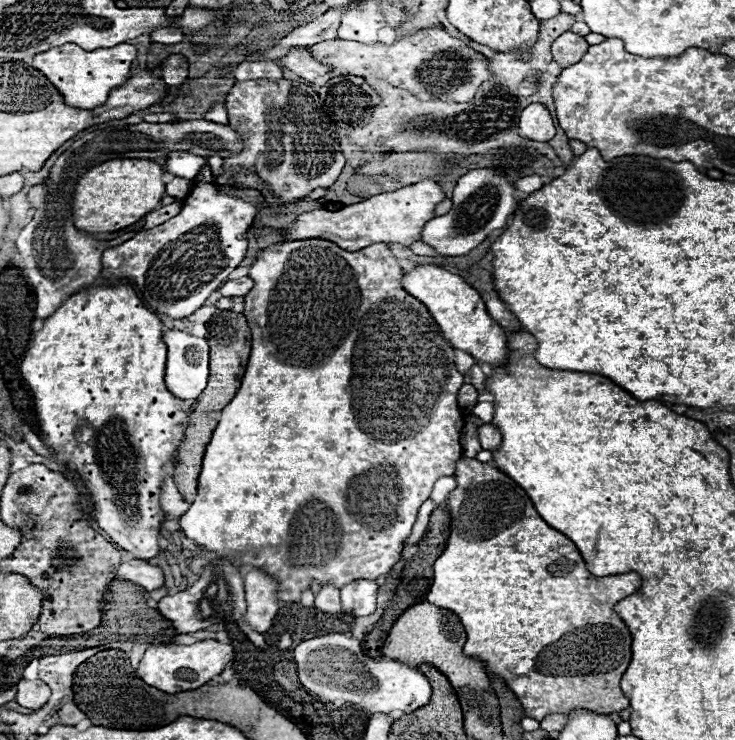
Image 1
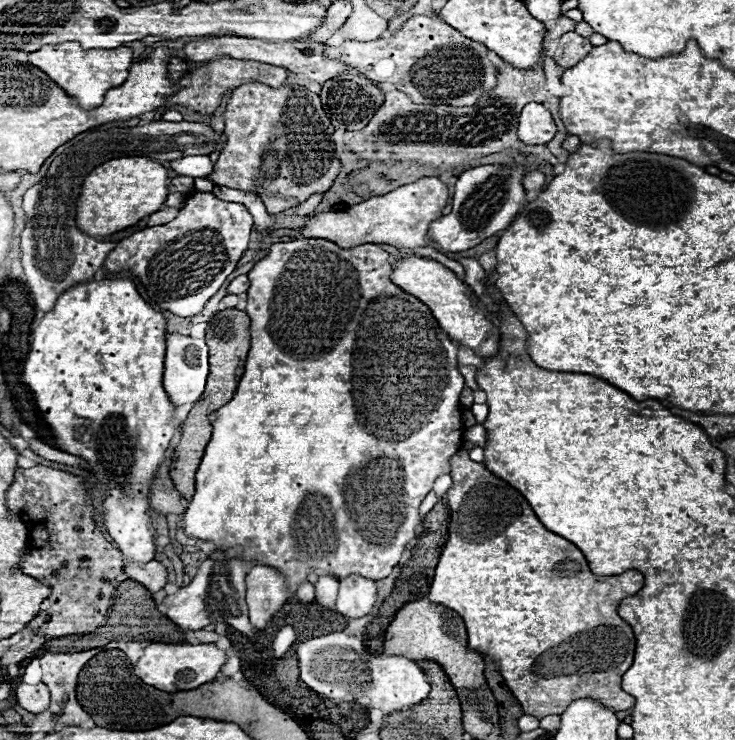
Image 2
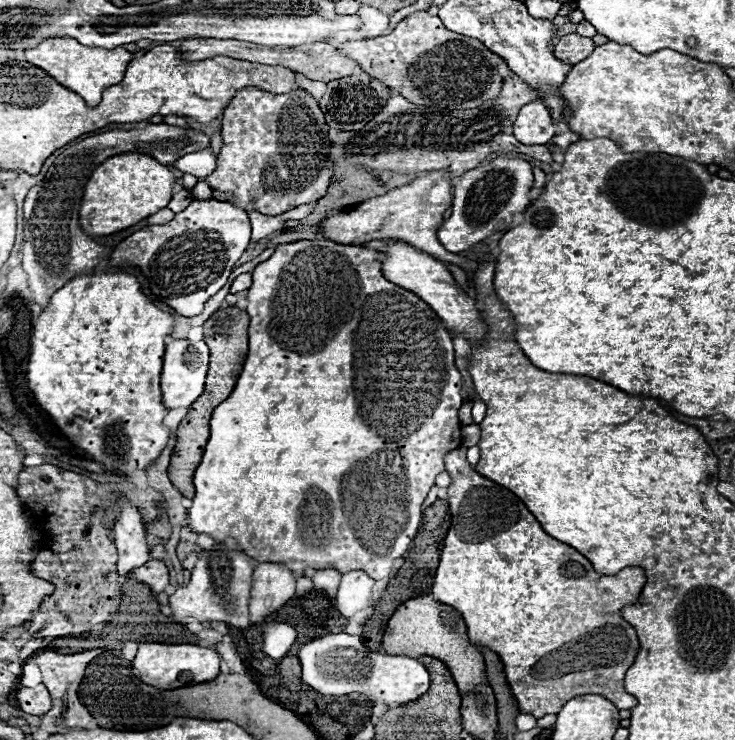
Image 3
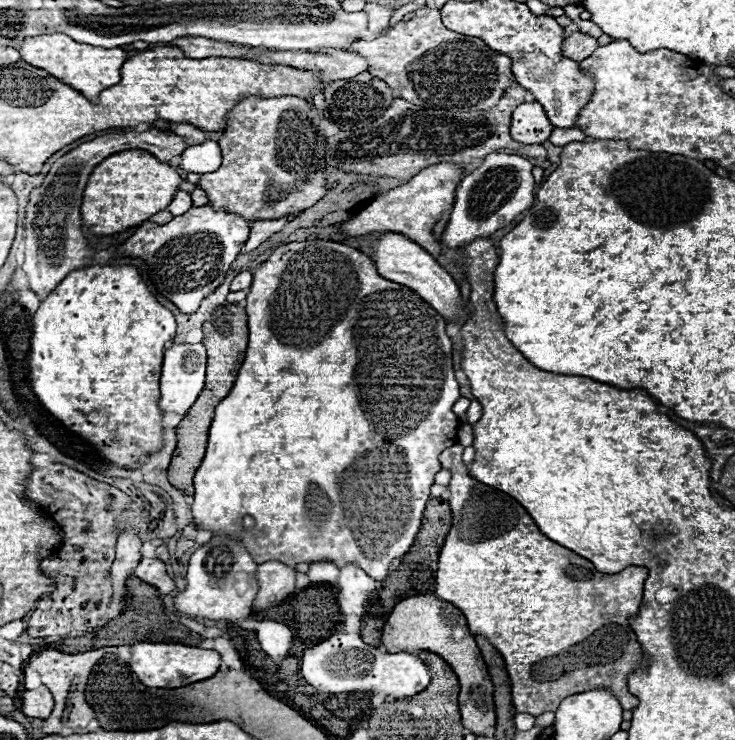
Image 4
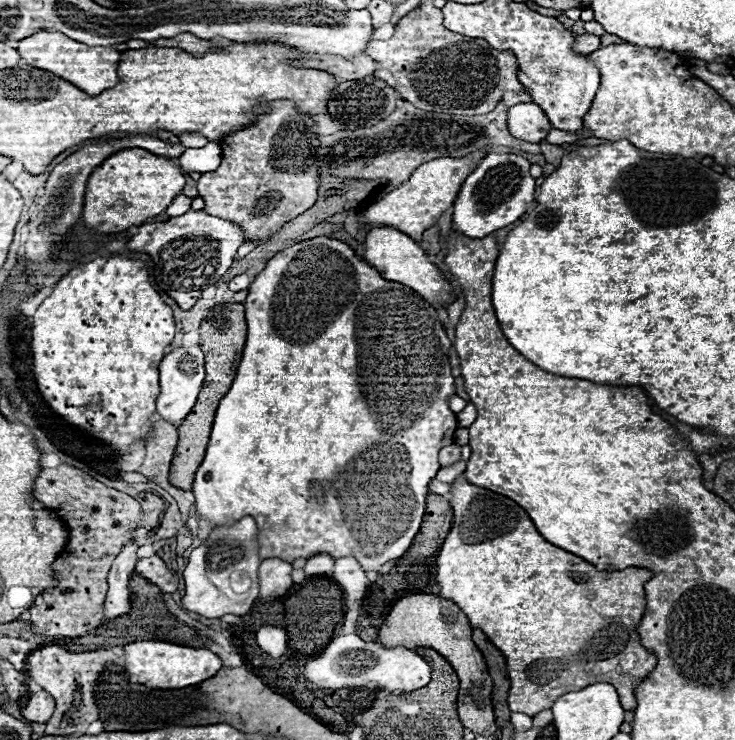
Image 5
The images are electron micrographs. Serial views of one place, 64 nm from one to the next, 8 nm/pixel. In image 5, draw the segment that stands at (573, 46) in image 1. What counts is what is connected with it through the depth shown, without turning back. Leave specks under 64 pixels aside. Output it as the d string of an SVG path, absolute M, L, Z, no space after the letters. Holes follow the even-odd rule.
M576 34L574 38L574 52L576 54L592 54L594 50L600 48L600 38L592 34Z

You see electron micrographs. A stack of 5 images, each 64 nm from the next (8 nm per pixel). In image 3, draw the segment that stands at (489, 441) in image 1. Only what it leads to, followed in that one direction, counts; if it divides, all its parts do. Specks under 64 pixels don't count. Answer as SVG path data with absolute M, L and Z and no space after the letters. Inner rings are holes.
M470 424L462 428L462 446L470 448L476 446L480 442L480 426L478 424Z

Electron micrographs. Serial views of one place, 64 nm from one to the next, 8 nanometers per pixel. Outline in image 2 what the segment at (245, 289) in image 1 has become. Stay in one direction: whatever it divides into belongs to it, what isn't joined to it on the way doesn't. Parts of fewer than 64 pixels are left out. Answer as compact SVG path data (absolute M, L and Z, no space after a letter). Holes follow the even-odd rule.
M238 276L238 278L234 278L230 284L228 284L228 294L242 294L242 292L246 292L250 288L250 280L248 280L248 276Z

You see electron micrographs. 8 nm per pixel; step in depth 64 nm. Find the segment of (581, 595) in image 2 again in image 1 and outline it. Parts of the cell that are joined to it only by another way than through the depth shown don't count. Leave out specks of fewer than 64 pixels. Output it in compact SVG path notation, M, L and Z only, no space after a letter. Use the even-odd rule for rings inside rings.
M462 456L456 464L456 490L446 504L452 514L446 550L434 562L434 580L428 602L460 616L468 640L464 654L480 658L488 672L502 678L522 702L530 718L588 708L612 714L628 708L630 700L620 690L620 678L630 664L630 632L612 606L640 588L640 576L592 576L570 538L558 534L534 510L528 494L494 464Z

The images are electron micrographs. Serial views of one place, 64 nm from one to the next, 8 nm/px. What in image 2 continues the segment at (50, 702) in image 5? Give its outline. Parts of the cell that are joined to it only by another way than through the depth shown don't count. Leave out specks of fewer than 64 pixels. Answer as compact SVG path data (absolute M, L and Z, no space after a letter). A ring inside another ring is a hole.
M20 682L18 688L16 688L16 700L22 708L26 708L28 712L34 712L34 714L40 714L48 708L50 704L50 690L46 684L24 684Z

